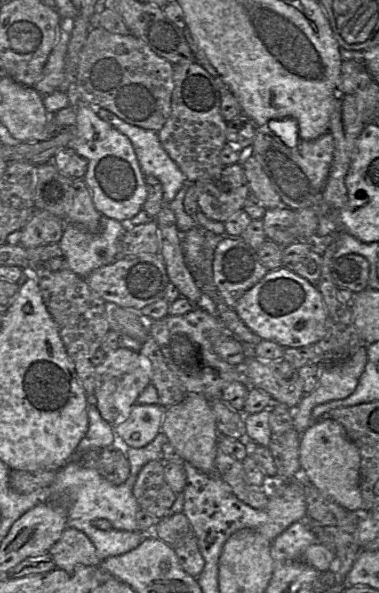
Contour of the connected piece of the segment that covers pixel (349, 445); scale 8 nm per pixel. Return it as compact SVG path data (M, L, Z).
M322 417L314 421L301 436L299 460L301 473L306 482L315 486L322 495L347 511L362 514L360 453L339 422L330 417Z

